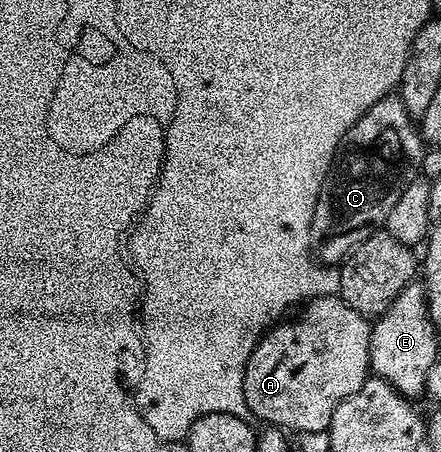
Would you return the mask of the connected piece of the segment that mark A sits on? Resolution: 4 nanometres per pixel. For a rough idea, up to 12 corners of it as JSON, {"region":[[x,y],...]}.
{"region":[[302,304],[245,369],[252,416],[326,432],[369,378],[368,316]]}

